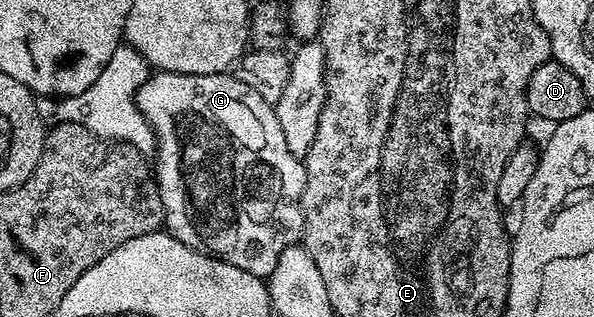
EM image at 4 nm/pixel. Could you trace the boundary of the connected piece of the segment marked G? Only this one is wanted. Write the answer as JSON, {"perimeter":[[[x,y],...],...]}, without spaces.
{"perimeter":[[[157,71],[150,74],[149,79],[137,90],[137,108],[143,113],[143,117],[151,125],[153,135],[157,139],[155,148],[155,178],[159,197],[163,201],[165,210],[164,226],[168,234],[174,235],[179,242],[196,251],[203,251],[215,259],[221,259],[225,263],[235,265],[239,269],[247,269],[247,273],[255,273],[262,277],[268,277],[275,269],[275,263],[288,247],[300,244],[305,229],[305,218],[301,208],[301,198],[305,188],[305,165],[302,160],[287,149],[287,140],[283,138],[283,129],[279,129],[279,117],[274,104],[263,101],[255,89],[243,85],[243,81],[237,79],[236,74],[224,75],[180,75],[174,71]]]}

